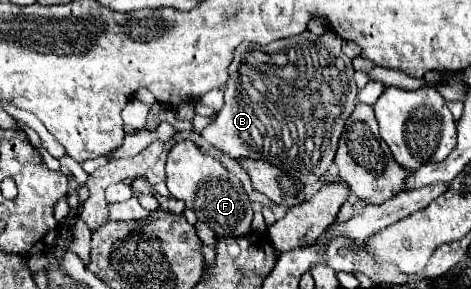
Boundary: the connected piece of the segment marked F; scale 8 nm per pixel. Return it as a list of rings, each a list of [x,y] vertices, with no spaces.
[[[190,140],[176,142],[168,152],[166,186],[170,194],[190,208],[200,222],[210,226],[216,234],[248,234],[252,222],[252,206],[242,182],[228,172],[222,162],[200,150]]]

